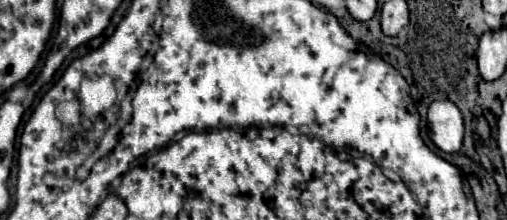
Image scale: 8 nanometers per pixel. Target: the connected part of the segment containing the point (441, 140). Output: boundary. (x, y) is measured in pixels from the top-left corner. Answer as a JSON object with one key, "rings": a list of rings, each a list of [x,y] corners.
{"rings":[[[436,100],[428,108],[428,124],[432,132],[432,142],[442,152],[458,152],[464,138],[464,122],[456,104],[450,100]]]}

